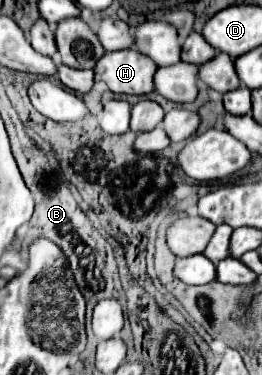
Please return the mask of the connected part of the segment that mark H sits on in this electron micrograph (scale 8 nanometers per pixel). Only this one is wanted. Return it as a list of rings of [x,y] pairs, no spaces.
[[[134,48],[110,52],[98,60],[94,74],[114,94],[150,94],[158,66]]]

